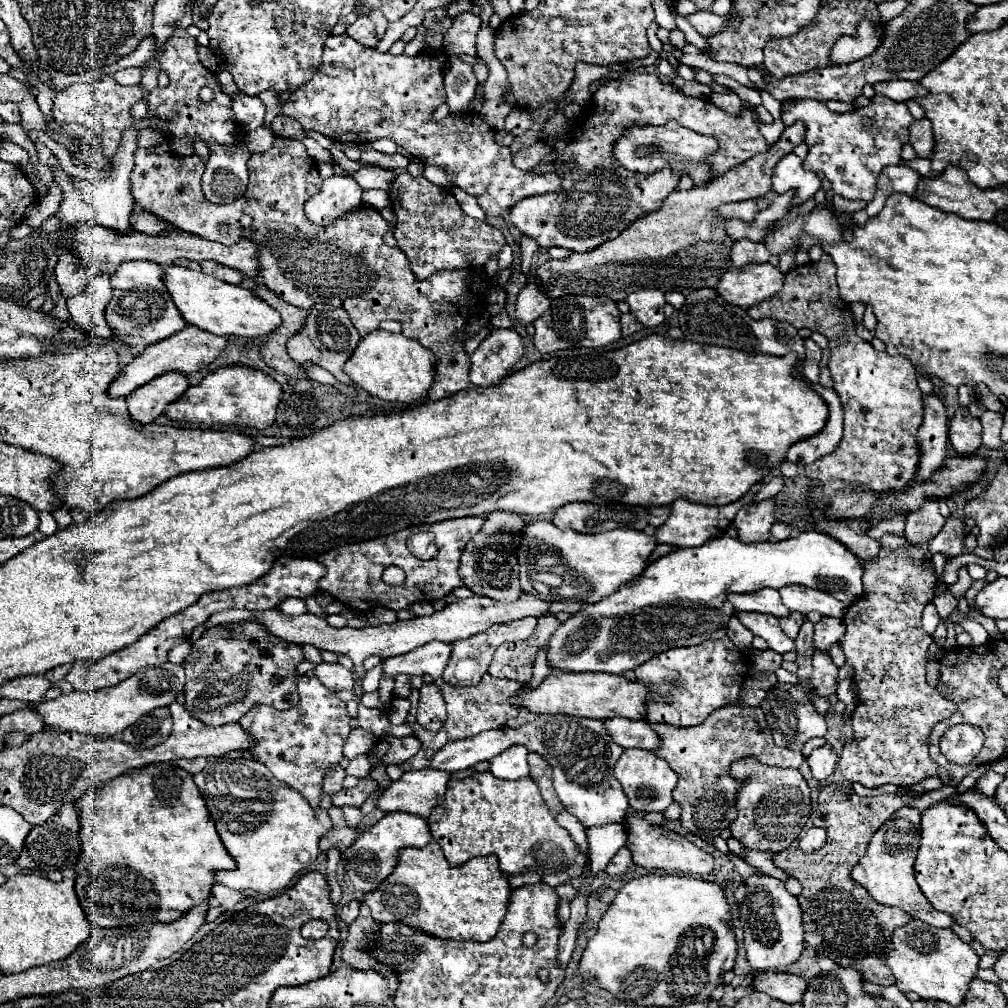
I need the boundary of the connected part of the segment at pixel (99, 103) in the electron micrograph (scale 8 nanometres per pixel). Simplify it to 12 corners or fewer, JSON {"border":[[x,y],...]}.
{"border":[[112,76],[56,94],[58,124],[76,122],[100,136],[112,158],[140,86]]}

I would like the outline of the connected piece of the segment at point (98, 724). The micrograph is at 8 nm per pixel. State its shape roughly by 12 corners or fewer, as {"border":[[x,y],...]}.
{"border":[[144,668],[36,708],[46,726],[116,736],[184,690],[184,668]]}

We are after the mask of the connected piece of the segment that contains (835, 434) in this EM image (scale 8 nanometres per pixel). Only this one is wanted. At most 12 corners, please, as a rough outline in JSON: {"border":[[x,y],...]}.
{"border":[[820,384],[812,388],[826,400],[830,418],[820,434],[798,442],[786,460],[812,464],[834,452],[842,440],[838,394]]}

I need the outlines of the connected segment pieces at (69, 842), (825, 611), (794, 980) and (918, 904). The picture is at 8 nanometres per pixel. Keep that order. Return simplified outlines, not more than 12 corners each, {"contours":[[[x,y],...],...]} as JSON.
{"contours":[[[76,802],[34,826],[20,868],[48,876],[80,856]],[[780,588],[784,606],[842,618],[846,604],[814,588]],[[758,972],[752,988],[786,1004],[802,1000],[808,982],[794,974]],[[902,806],[872,836],[852,880],[936,928],[954,918],[914,878],[920,812]]]}

